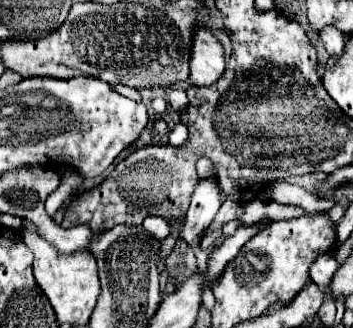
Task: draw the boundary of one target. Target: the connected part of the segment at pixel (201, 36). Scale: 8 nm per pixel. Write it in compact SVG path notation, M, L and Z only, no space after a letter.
M202 25L194 27L192 49L190 49L190 83L212 85L224 73L224 47L218 39Z

